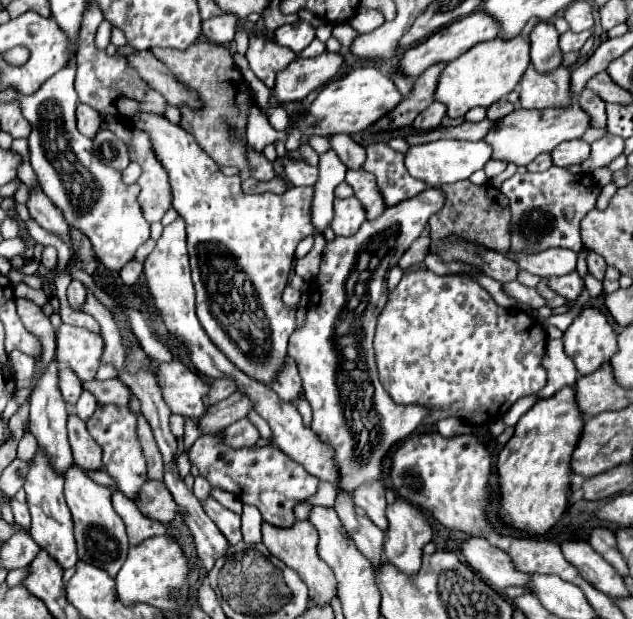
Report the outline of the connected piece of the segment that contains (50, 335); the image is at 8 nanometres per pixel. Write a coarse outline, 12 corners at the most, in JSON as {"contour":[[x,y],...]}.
{"contour":[[17,298],[23,326],[39,338],[41,368],[55,358],[55,328],[31,300]]}

